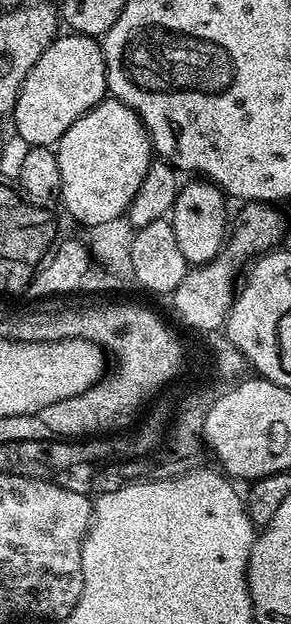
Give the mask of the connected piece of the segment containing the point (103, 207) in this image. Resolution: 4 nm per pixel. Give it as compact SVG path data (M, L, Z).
M106 97L93 106L83 117L79 117L63 133L63 137L55 144L59 161L59 177L63 177L60 202L65 203L64 210L70 219L81 223L85 229L101 229L113 225L117 218L128 212L139 185L143 185L143 176L154 162L155 152L149 135L141 124L141 119L126 103Z

